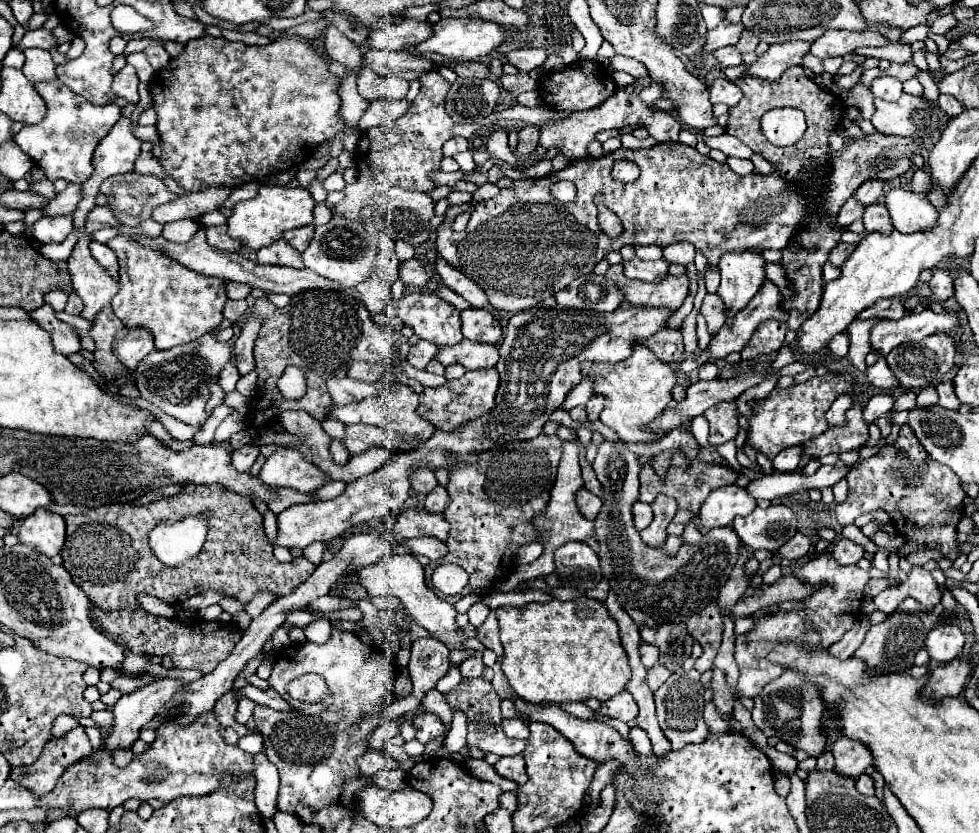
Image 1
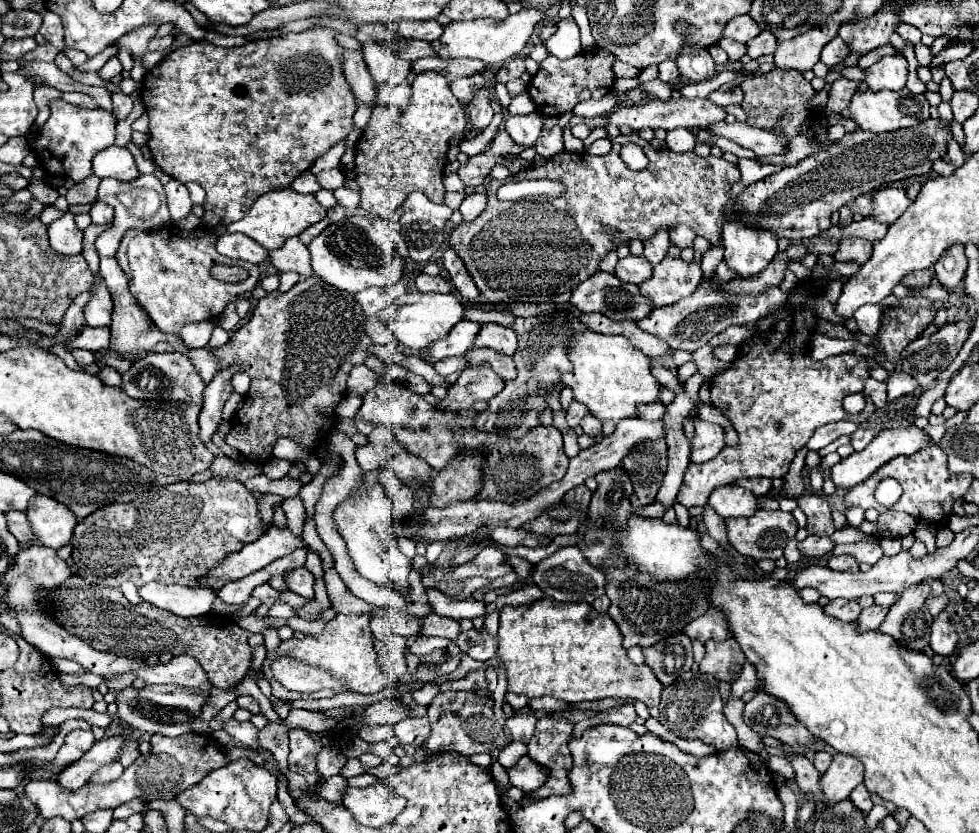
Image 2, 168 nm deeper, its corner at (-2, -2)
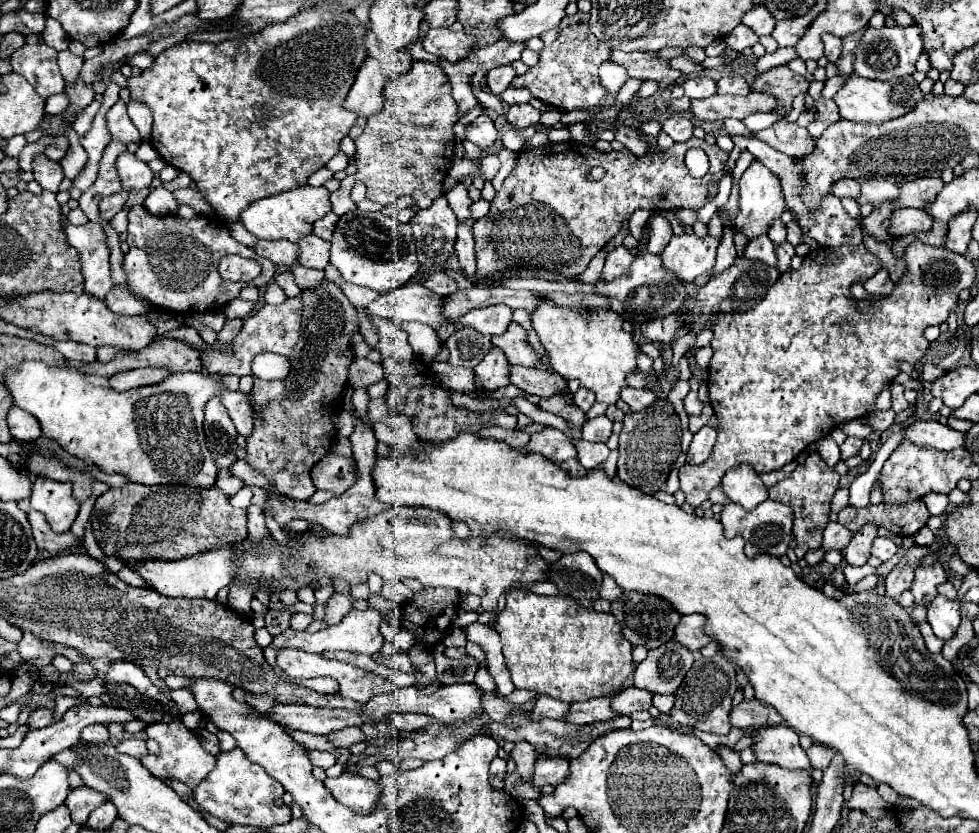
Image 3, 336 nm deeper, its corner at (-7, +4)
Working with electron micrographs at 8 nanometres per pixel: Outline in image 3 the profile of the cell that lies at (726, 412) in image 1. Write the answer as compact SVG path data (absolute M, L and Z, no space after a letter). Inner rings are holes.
M704 426L702 430L698 430L686 452L686 464L702 464L704 460L708 460L714 442L716 442L716 430L712 426Z

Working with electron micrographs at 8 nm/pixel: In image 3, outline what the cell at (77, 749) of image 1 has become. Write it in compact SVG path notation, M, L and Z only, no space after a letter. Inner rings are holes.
M92 724L92 726L86 726L82 730L80 738L86 742L92 742L92 744L104 744L104 742L108 742L110 734L108 734L108 728L104 724Z

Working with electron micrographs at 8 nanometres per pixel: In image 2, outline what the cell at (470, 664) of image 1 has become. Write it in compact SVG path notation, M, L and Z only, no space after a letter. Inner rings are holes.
M481 630L483 632L483 642L481 644L477 644L477 646L473 646L467 654L471 656L471 658L475 658L475 660L483 660L483 662L487 662L495 657L495 652L498 650L497 642L485 632L485 630Z

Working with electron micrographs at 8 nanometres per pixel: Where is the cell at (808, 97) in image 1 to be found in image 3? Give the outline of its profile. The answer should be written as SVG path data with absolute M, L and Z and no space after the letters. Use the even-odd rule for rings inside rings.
M778 66L756 76L752 84L752 92L764 92L774 96L778 100L776 112L786 116L792 110L792 100L798 94L808 92L808 82L802 76L794 74L788 66Z

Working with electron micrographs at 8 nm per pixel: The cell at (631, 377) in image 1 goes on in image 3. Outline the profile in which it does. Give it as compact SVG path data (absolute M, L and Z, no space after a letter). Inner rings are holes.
M538 298L530 320L554 372L566 380L580 380L584 388L596 394L598 402L618 402L618 394L626 386L626 374L636 368L638 356L638 346L632 334L622 330L624 318L620 314L610 308L584 310L580 306L558 306L550 298Z

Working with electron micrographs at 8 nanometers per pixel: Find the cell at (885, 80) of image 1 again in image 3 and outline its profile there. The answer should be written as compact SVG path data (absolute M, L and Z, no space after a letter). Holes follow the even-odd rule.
M868 26L862 34L860 46L856 46L856 60L854 60L854 72L864 78L874 80L890 80L896 76L906 76L914 72L914 64L922 52L922 38L918 26L884 26L884 28L872 28Z

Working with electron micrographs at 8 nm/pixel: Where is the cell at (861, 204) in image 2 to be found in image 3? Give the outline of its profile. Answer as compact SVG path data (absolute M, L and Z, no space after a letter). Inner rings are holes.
M842 178L840 182L836 182L836 186L832 186L832 194L838 198L856 198L856 194L860 192L860 184L856 180L850 178Z

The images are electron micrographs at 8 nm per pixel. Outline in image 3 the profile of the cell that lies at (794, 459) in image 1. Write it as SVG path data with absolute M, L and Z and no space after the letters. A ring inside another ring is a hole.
M886 410L886 412L872 412L870 416L870 426L874 430L888 430L892 424L894 424L894 412L892 410Z

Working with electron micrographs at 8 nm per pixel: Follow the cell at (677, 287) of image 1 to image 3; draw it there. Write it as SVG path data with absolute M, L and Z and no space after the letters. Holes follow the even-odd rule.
M696 234L674 236L662 252L662 262L684 284L692 284L696 276L712 272L718 244L720 238L714 238L710 234L704 238Z

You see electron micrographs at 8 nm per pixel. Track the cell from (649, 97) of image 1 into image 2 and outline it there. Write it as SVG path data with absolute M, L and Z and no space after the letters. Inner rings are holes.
M667 60L667 62L661 62L661 64L659 64L659 80L663 80L663 82L673 82L677 76L679 76L679 70L677 70L675 62Z

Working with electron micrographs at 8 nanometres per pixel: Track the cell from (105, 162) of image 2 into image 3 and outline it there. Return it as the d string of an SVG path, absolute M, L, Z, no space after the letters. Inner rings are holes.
M122 152L116 160L116 168L122 180L124 190L142 190L152 184L152 170L148 168L146 162L140 162L134 154Z

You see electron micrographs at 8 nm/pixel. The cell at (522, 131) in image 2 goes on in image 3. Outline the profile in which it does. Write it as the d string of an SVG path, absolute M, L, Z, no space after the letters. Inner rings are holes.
M510 104L506 120L514 128L526 128L526 126L536 124L540 120L540 114L542 112L536 110L534 106L530 106L530 104Z

